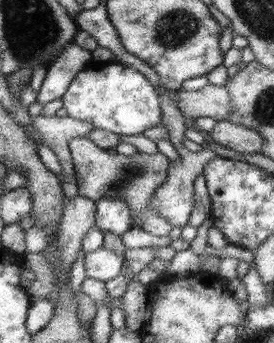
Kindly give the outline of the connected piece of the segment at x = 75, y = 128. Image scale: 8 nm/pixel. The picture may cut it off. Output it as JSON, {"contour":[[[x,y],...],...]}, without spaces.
{"contour":[[[40,115],[30,117],[30,129],[25,136],[34,145],[42,144],[50,148],[58,158],[60,164],[59,178],[62,182],[62,192],[67,199],[77,195],[75,171],[73,170],[73,158],[69,151],[69,141],[77,137],[86,137],[91,130],[92,124],[84,120],[76,120],[74,117],[56,115],[42,117]]]}

